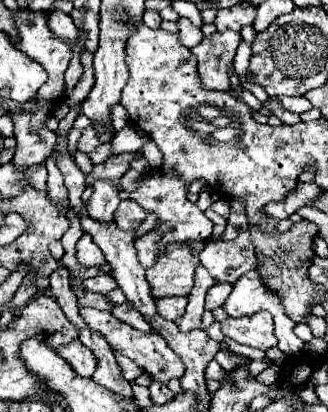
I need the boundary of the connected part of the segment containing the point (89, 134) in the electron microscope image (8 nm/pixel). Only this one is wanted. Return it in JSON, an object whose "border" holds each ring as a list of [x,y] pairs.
{"border":[[[90,126],[90,128],[86,128],[86,130],[82,132],[82,138],[80,138],[80,142],[78,142],[78,148],[80,148],[82,152],[92,152],[96,146],[100,146],[100,140],[98,140],[98,134],[96,134],[94,126]]]}

